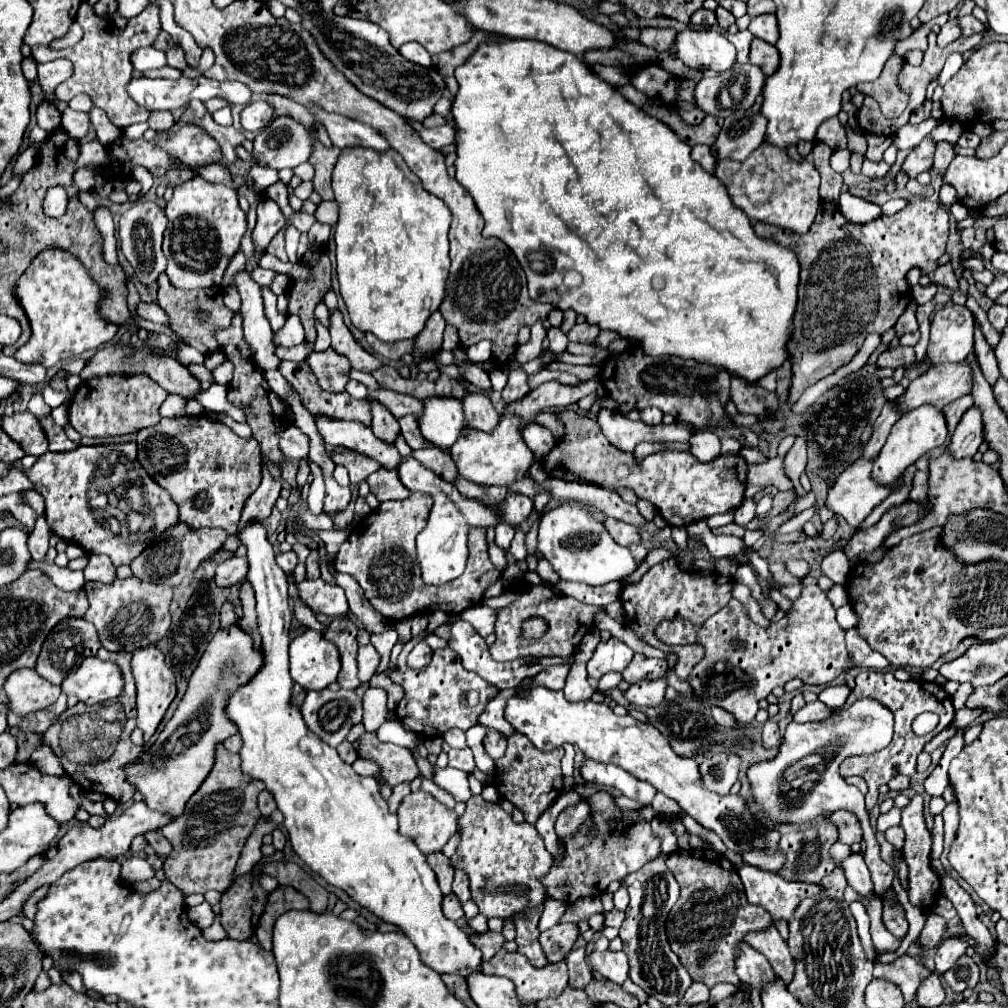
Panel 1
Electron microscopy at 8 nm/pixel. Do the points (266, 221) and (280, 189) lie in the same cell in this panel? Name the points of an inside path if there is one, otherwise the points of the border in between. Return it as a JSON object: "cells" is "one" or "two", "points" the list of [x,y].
{"cells":"two","points":[[263,195],[266,198],[272,199],[275,203],[277,203],[277,205],[281,208],[281,213],[287,219]]}

